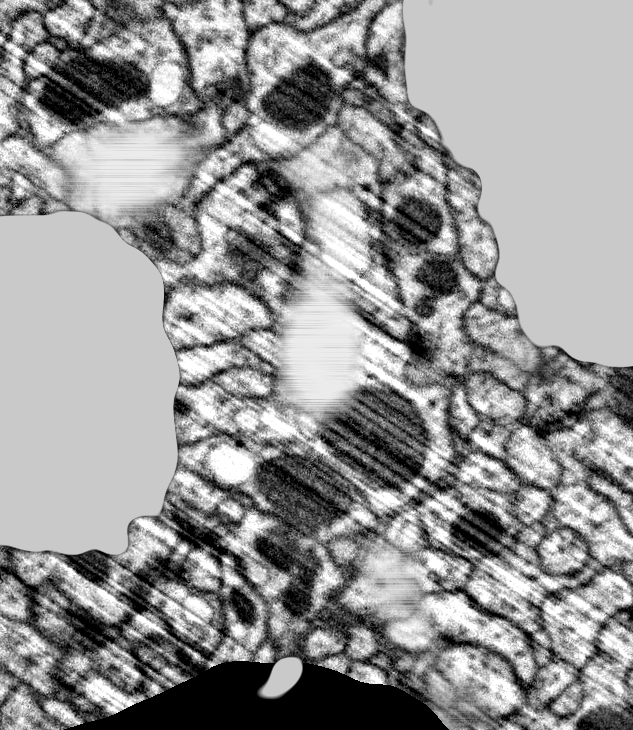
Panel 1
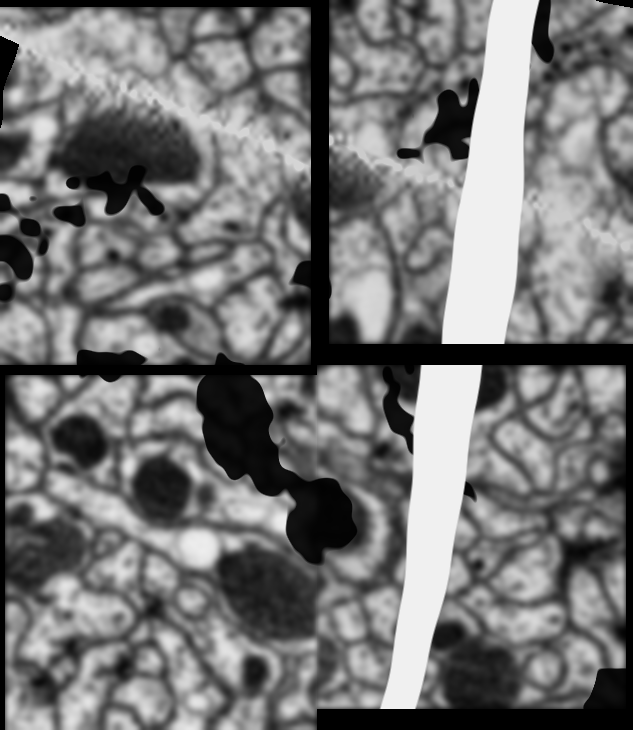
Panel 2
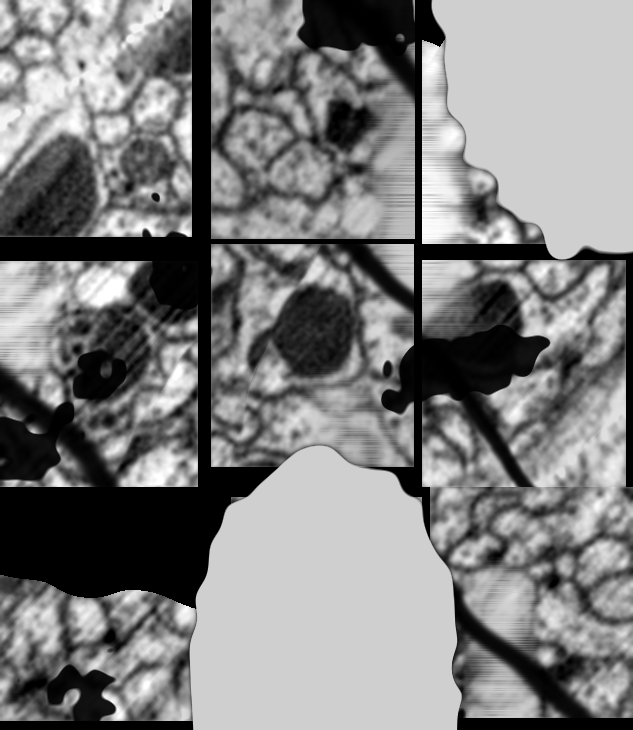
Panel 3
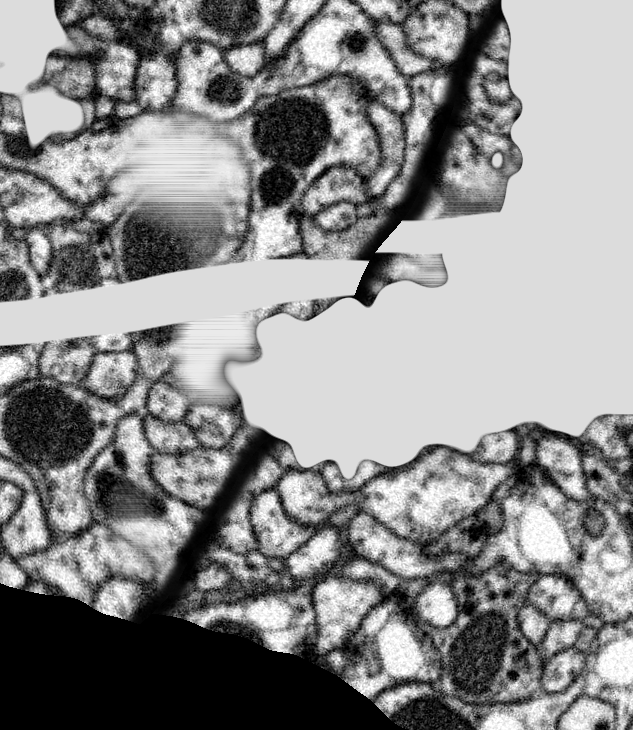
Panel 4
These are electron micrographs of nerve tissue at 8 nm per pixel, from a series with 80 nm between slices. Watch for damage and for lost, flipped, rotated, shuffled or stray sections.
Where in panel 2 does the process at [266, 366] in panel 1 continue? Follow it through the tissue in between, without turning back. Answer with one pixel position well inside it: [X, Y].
[182, 414]

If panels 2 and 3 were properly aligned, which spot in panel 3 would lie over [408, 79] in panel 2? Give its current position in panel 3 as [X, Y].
[230, 260]

